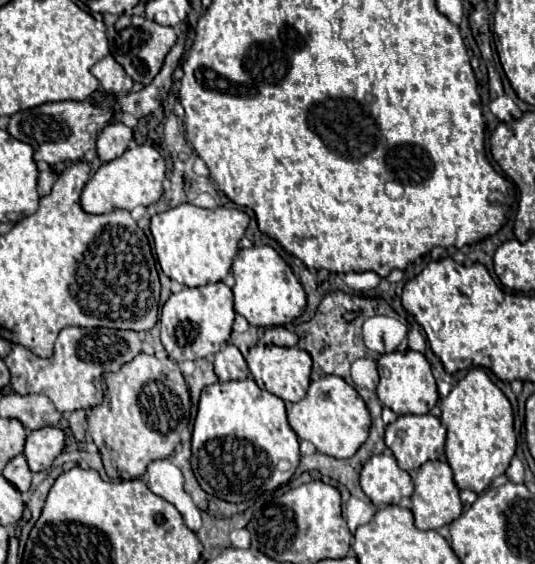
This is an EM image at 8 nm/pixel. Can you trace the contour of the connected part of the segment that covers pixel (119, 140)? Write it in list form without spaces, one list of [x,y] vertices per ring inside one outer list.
[[[111,122],[99,134],[97,154],[103,162],[119,158],[127,150],[131,140],[133,140],[133,128],[129,128],[125,124],[119,124],[119,122]]]

